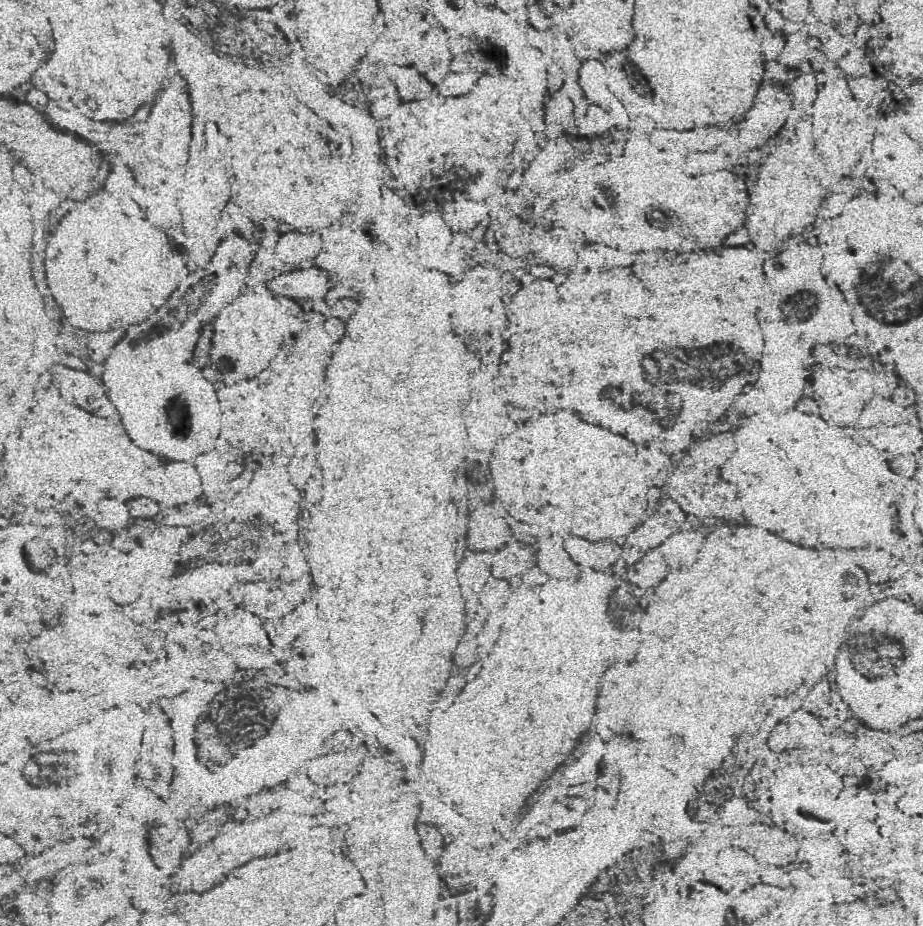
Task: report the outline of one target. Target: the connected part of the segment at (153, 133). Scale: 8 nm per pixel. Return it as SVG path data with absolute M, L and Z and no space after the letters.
M166 75L160 89L154 95L146 121L140 125L136 147L146 161L158 163L166 169L174 169L180 163L182 147L190 135L190 129L192 129L192 105L190 105L190 95L184 89L184 81L180 75L172 77Z

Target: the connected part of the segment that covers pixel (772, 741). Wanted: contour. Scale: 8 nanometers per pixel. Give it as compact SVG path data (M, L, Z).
M780 723L780 725L774 729L772 737L768 739L768 745L770 745L770 749L772 749L772 751L776 751L776 753L778 753L778 751L786 751L786 749L790 747L786 723Z

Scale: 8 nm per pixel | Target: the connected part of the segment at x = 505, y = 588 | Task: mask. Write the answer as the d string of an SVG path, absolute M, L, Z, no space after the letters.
M490 577L490 581L484 585L482 589L482 603L488 609L496 609L496 607L504 607L510 599L510 581L508 579L496 579Z

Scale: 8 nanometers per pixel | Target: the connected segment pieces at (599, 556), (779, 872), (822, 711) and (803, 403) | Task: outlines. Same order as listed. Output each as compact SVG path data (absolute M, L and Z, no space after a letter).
M568 533L562 545L580 567L594 571L606 571L620 555L620 547L608 539L588 539Z
M766 867L762 871L762 883L772 887L790 887L788 869L786 867Z
M822 675L820 679L816 679L816 683L812 683L812 687L808 689L808 695L804 695L804 709L820 715L820 717L828 717L832 713L830 707L830 683L826 679L826 675Z
M802 397L802 399L796 403L796 411L808 413L808 415L818 415L818 405L816 405L816 401L810 399L810 397Z

